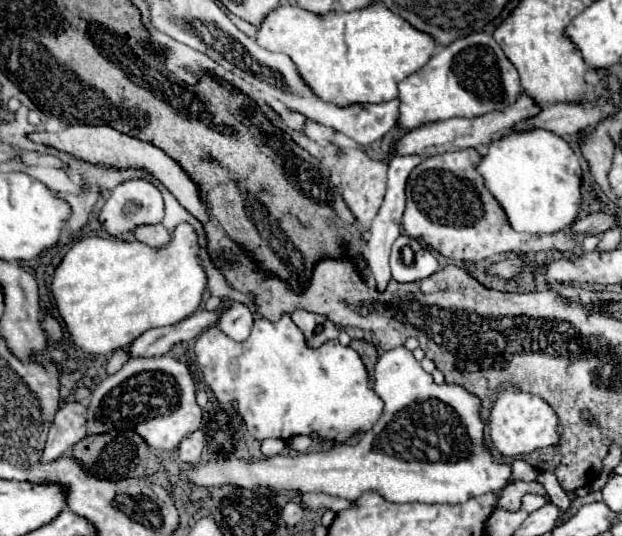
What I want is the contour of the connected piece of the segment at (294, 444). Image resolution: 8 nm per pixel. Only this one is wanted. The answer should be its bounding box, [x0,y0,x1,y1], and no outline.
[285,436,313,452]

